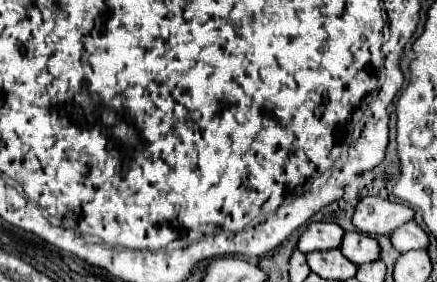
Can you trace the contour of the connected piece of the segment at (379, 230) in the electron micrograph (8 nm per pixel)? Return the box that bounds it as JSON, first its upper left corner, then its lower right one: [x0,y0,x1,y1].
[353,197,413,235]

